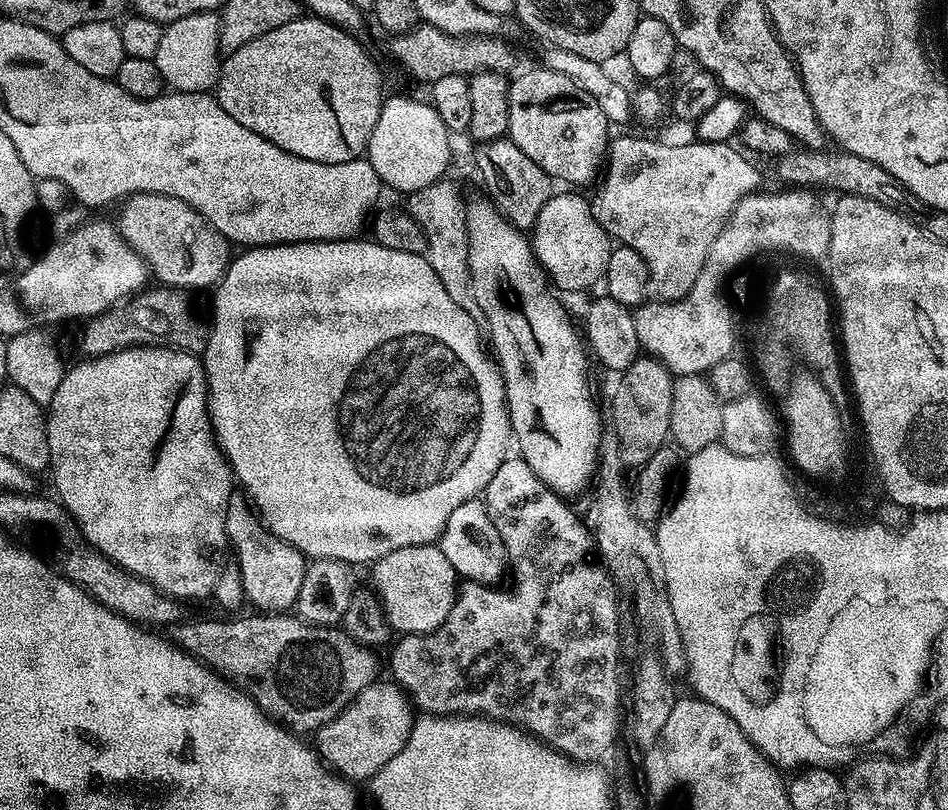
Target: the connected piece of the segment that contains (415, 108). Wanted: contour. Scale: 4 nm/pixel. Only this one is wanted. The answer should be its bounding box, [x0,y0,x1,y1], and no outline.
[366,95,452,194]

